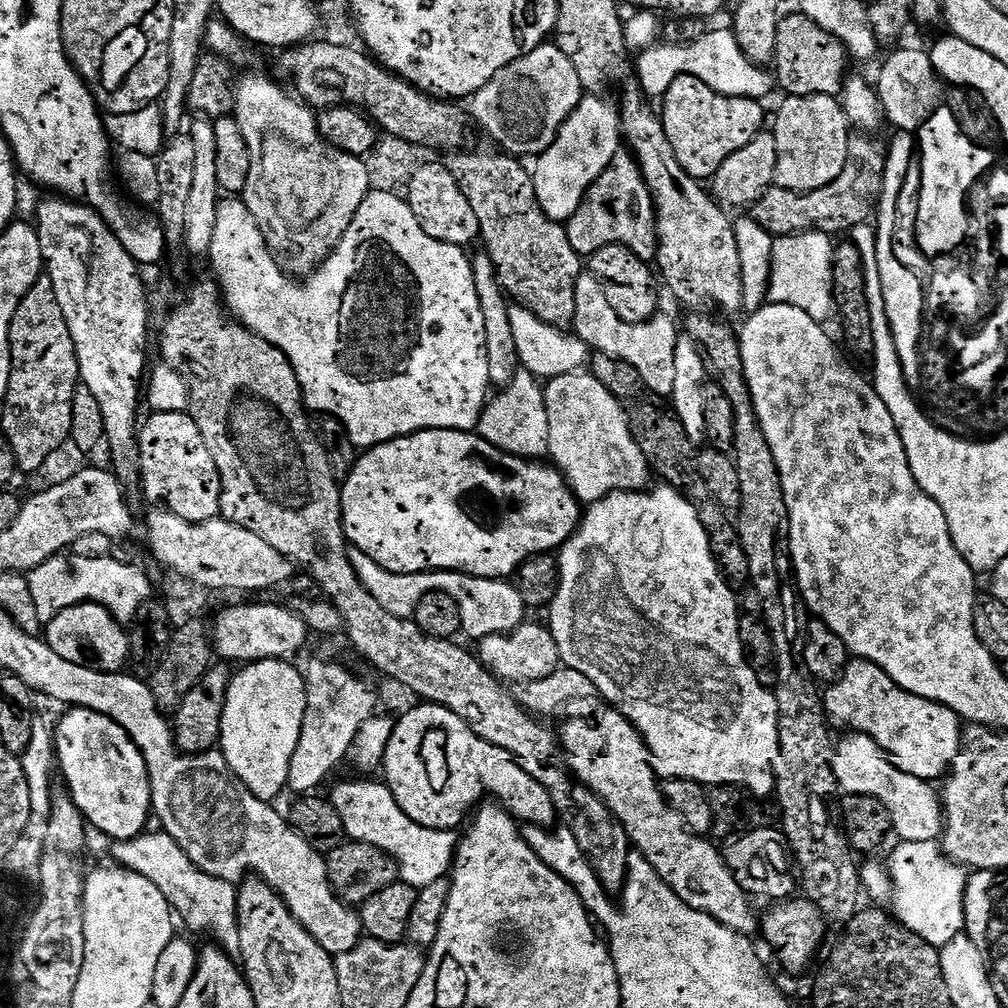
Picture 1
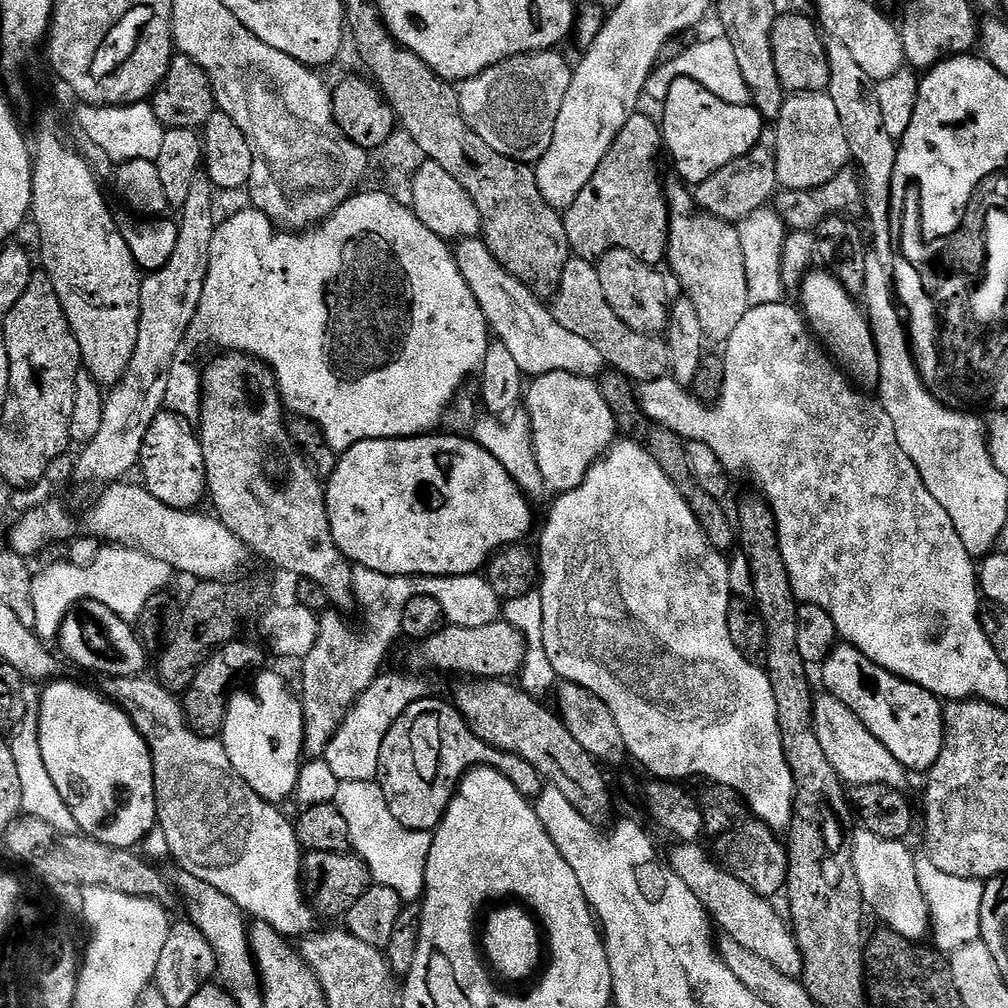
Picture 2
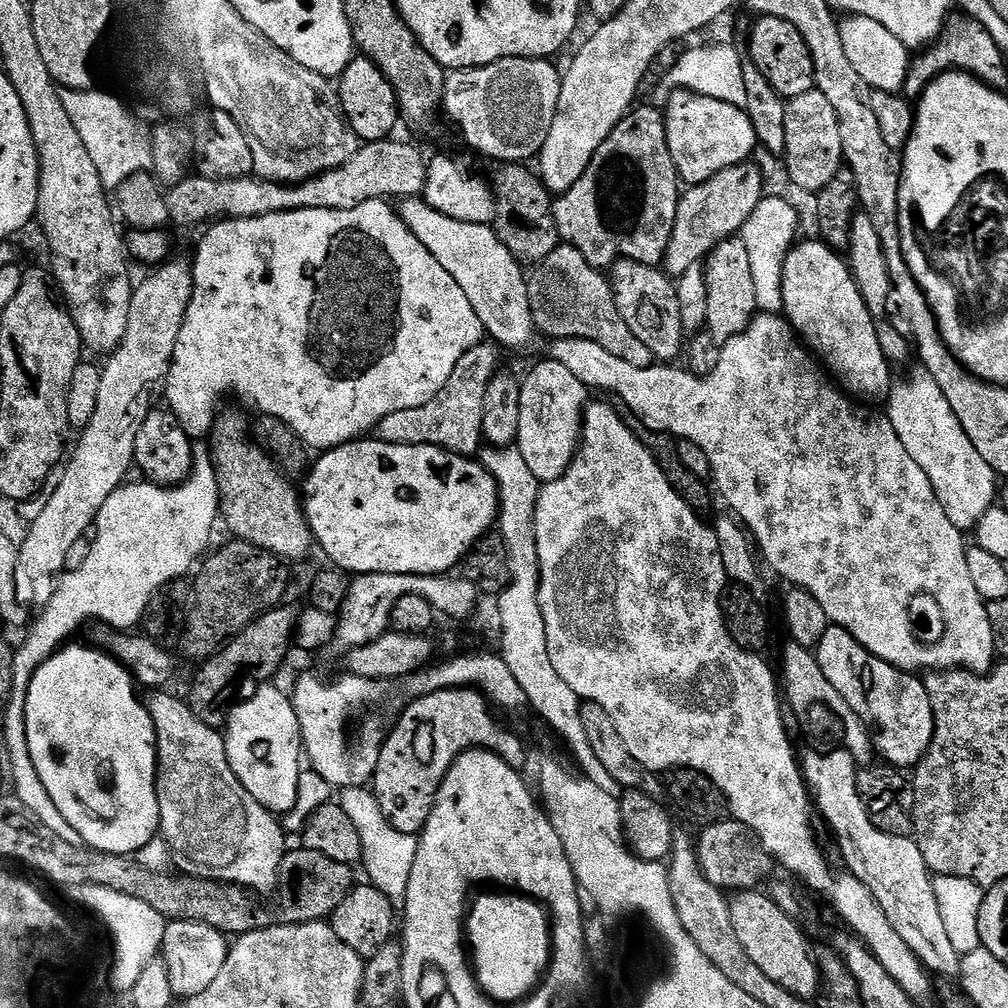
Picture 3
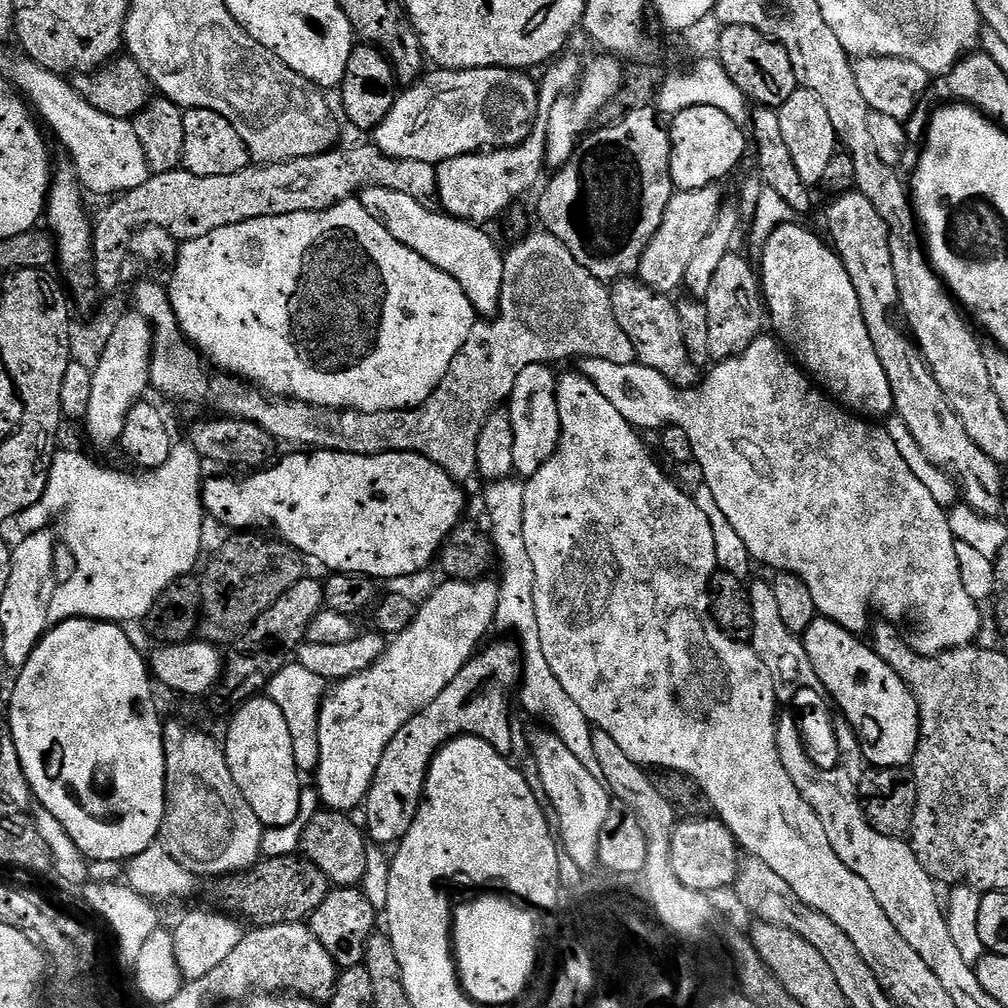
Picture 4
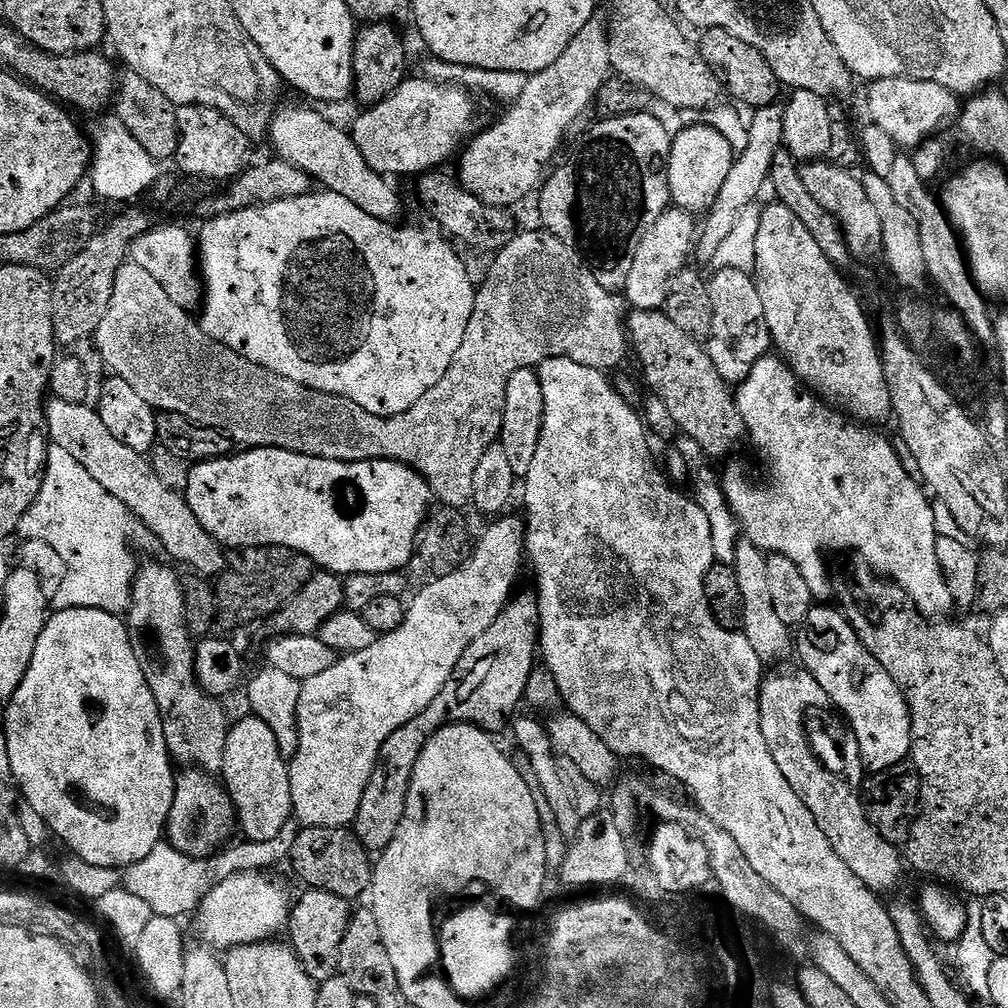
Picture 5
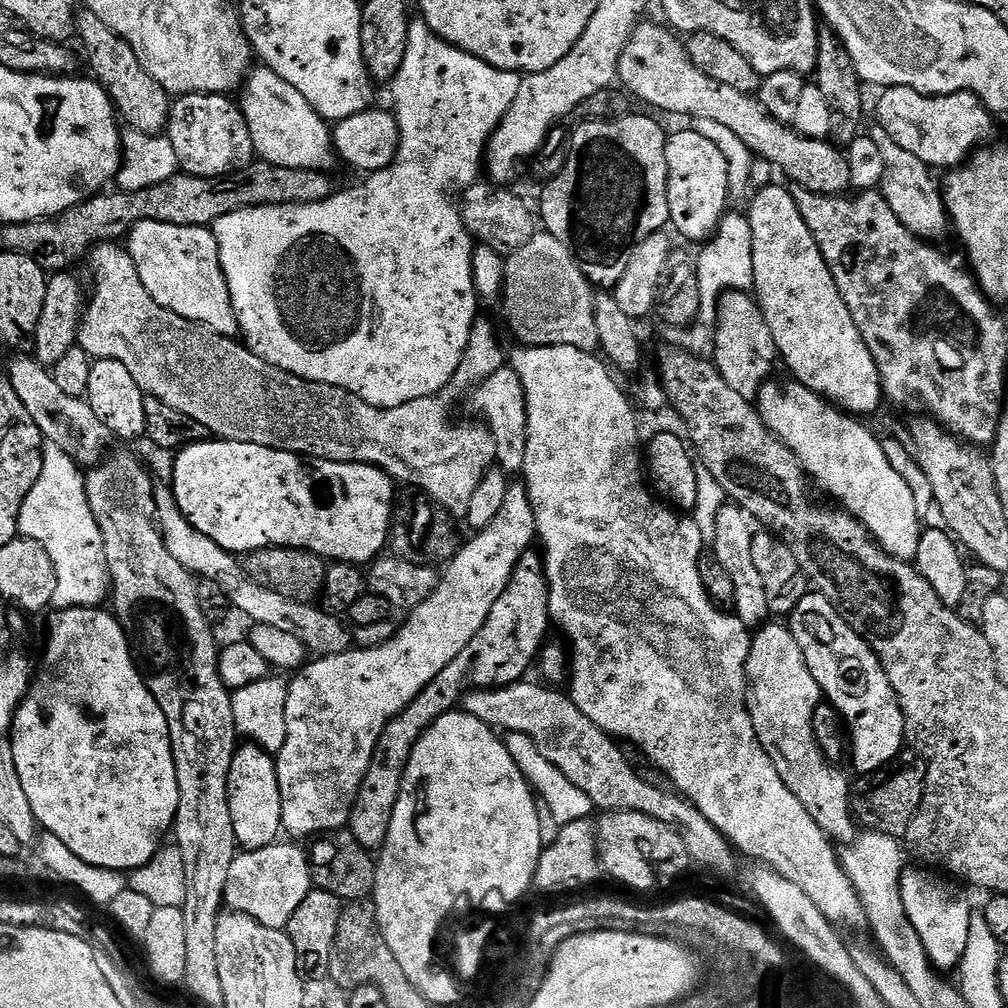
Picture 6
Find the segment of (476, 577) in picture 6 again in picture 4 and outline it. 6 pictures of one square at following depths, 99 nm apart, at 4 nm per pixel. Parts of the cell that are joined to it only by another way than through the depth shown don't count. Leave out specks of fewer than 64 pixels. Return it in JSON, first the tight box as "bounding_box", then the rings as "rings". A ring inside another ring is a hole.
{"bounding_box":[314,578,499,813],"rings":[[[490,578],[483,580],[466,581],[443,581],[443,585],[438,587],[428,598],[425,604],[419,605],[414,622],[395,637],[385,647],[382,658],[378,658],[378,662],[374,662],[374,666],[370,666],[370,670],[362,670],[362,674],[354,674],[350,678],[341,680],[331,685],[330,691],[325,695],[324,703],[320,705],[320,721],[318,722],[318,742],[320,746],[320,761],[316,763],[316,771],[314,773],[314,787],[319,792],[321,805],[325,809],[334,812],[351,813],[351,808],[356,808],[365,803],[368,798],[368,791],[372,785],[374,774],[378,770],[378,762],[382,762],[382,754],[386,750],[386,746],[390,746],[390,742],[394,738],[394,734],[398,734],[398,730],[402,730],[402,726],[406,726],[406,722],[410,722],[410,718],[414,718],[426,706],[430,706],[430,702],[434,702],[434,698],[438,698],[438,694],[442,694],[442,690],[446,690],[446,686],[450,686],[450,682],[454,682],[454,678],[458,674],[458,670],[462,670],[462,666],[466,666],[466,662],[476,655],[481,647],[480,639],[488,632],[488,627],[492,628],[496,623],[496,611],[498,610],[498,590],[499,583]]]}

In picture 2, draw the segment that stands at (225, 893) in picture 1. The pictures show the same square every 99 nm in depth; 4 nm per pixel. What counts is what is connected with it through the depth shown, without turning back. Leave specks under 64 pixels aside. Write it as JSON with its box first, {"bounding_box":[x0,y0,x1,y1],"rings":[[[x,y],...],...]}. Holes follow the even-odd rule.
{"bounding_box":[174,871,251,992],"rings":[[[177,871],[175,875],[174,886],[181,899],[186,902],[189,923],[200,929],[206,940],[210,942],[210,946],[215,952],[219,981],[221,979],[220,982],[229,991],[235,992],[234,990],[240,986],[240,970],[238,967],[233,966],[236,958],[245,958],[246,960],[251,957],[251,948],[248,942],[249,929],[245,913],[235,901],[227,898],[226,894],[222,894],[220,890],[216,890],[209,883],[194,878],[188,872]]]}

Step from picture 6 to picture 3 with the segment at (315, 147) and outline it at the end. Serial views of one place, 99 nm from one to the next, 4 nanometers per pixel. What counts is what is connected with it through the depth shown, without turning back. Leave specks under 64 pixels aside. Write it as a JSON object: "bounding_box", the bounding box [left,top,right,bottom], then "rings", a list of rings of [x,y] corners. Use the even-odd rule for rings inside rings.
{"bounding_box":[398,198,534,349],"rings":[[[422,198],[399,201],[398,213],[414,238],[434,254],[438,266],[442,266],[442,270],[462,286],[462,294],[470,298],[470,306],[474,306],[474,314],[478,314],[485,333],[497,345],[505,349],[520,348],[531,342],[534,321],[532,304],[528,300],[526,272],[500,241],[495,227],[446,218],[446,214],[434,210]]]}

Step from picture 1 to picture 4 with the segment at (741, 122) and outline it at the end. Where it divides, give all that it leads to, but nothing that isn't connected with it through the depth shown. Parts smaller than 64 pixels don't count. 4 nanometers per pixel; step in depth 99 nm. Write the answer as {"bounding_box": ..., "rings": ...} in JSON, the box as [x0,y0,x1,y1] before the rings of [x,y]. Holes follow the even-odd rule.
{"bounding_box":[670,106,750,191],"rings":[[[690,106],[670,120],[672,157],[670,174],[672,183],[679,191],[713,187],[716,180],[724,180],[740,164],[744,151],[750,148],[745,129],[714,106]]]}

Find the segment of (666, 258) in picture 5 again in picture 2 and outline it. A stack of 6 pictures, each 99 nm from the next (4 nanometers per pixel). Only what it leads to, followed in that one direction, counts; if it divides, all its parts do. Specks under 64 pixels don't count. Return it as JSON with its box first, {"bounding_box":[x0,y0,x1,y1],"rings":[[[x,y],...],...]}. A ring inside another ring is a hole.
{"bounding_box":[694,146,778,222],"rings":[[[757,146],[750,154],[730,162],[730,166],[722,166],[718,174],[706,178],[694,188],[694,199],[697,209],[703,210],[719,220],[738,222],[746,218],[746,214],[754,214],[754,210],[765,207],[778,191],[776,183],[776,158],[764,146]]]}

